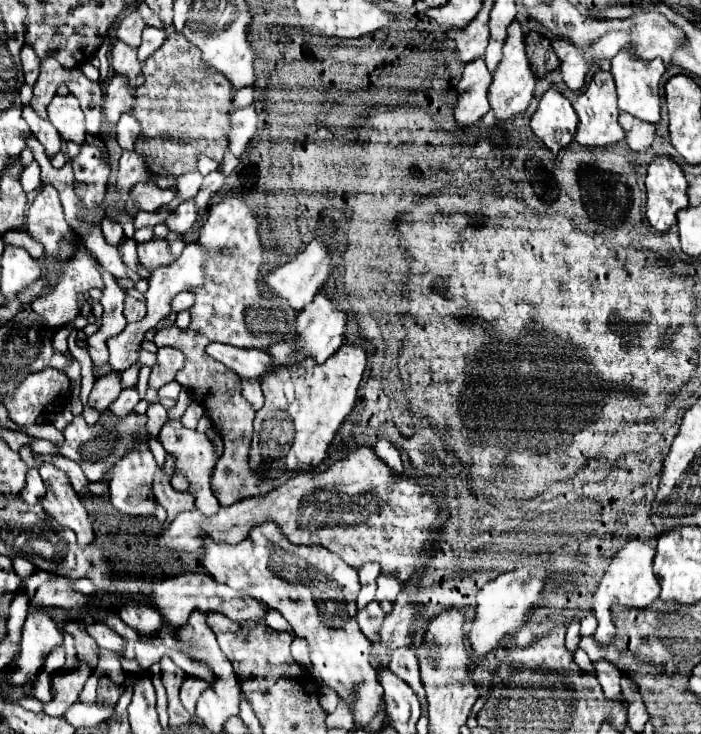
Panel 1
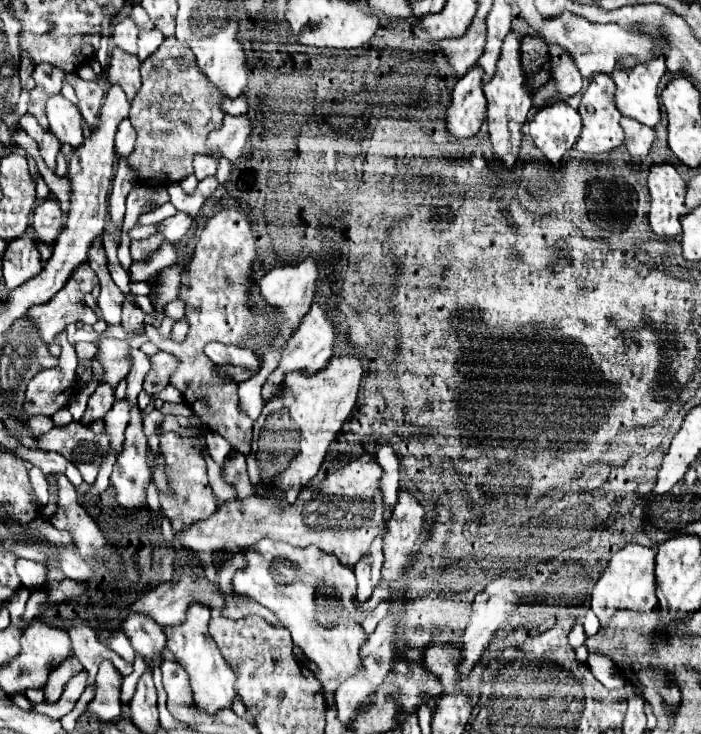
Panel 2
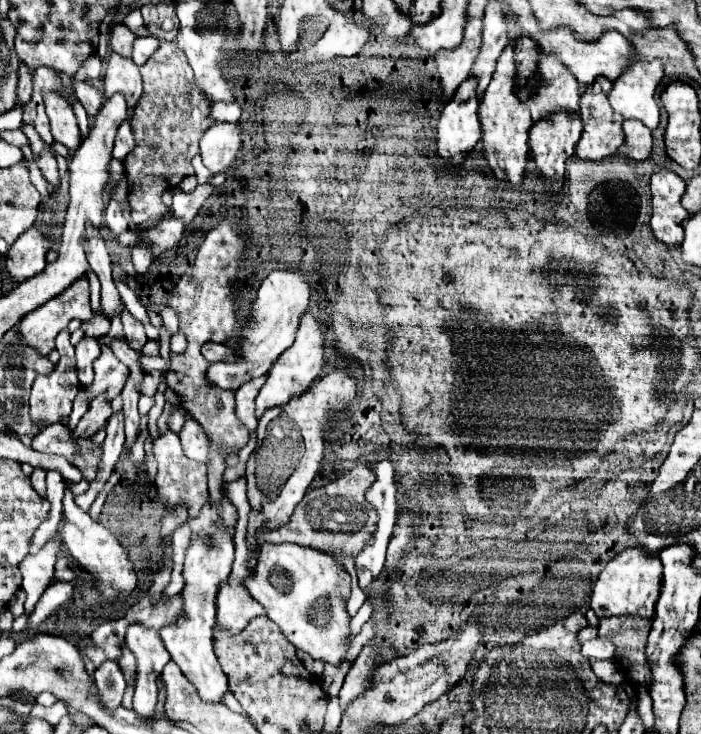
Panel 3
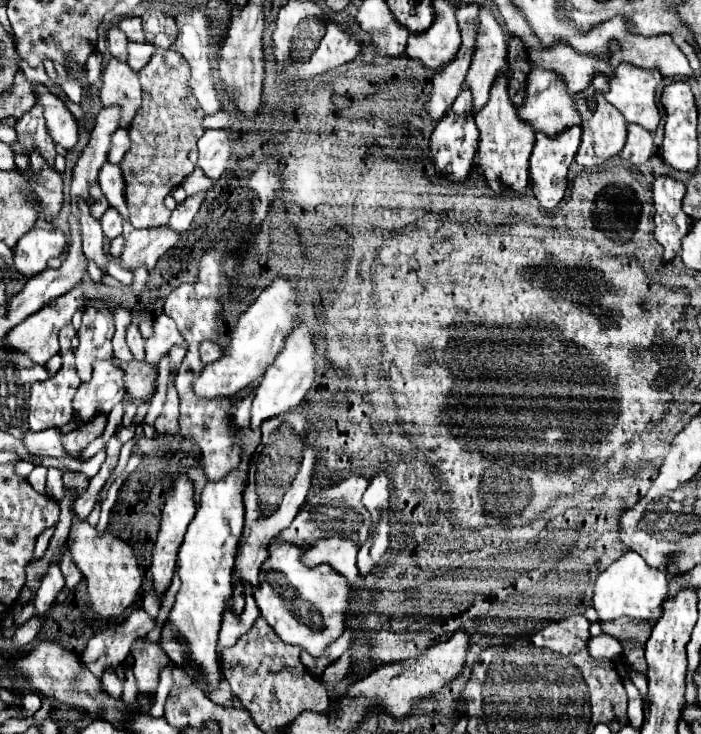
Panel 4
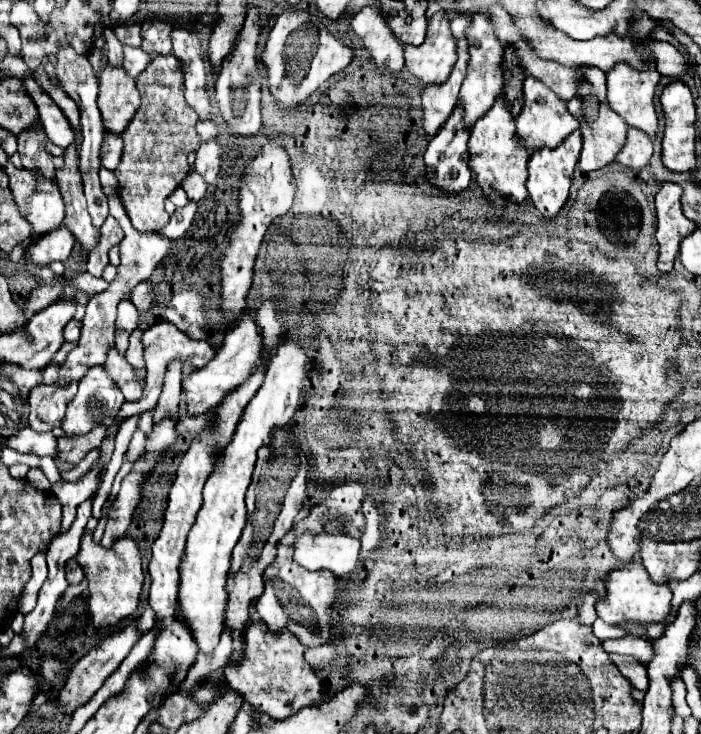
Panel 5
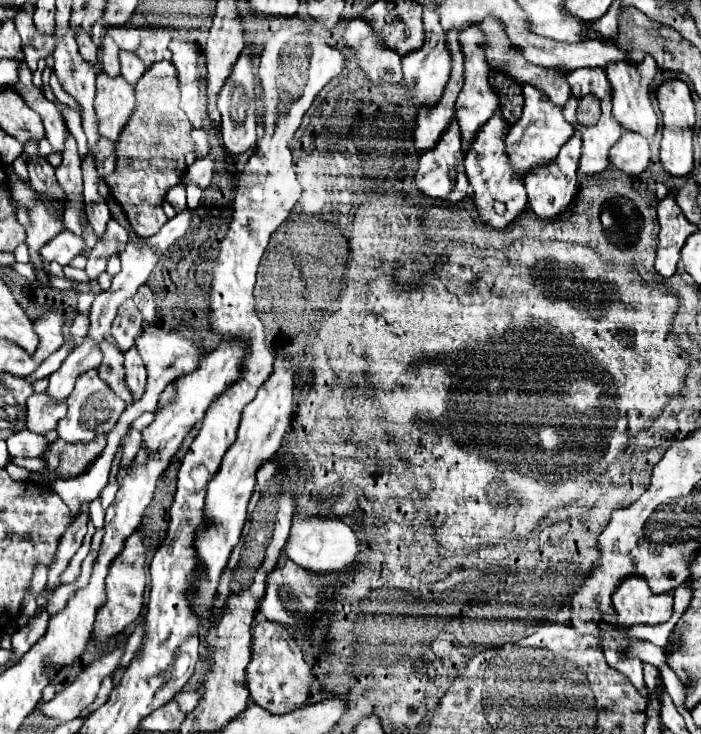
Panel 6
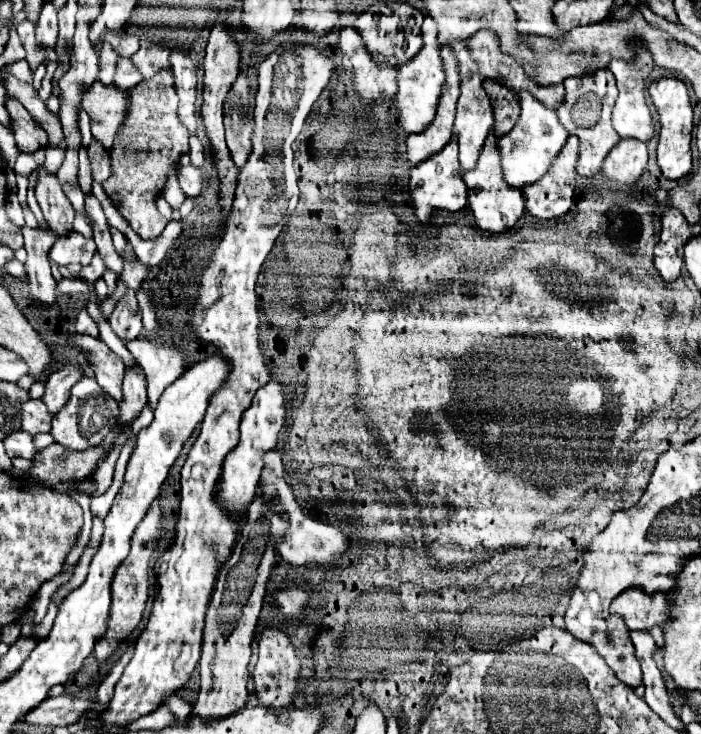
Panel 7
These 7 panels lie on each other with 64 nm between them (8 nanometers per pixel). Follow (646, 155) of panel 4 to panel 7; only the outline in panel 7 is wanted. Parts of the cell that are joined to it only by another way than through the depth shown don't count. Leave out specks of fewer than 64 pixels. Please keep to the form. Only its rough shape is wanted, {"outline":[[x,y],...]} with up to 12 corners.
{"outline":[[622,138],[602,164],[602,176],[634,184],[648,164],[648,146]]}

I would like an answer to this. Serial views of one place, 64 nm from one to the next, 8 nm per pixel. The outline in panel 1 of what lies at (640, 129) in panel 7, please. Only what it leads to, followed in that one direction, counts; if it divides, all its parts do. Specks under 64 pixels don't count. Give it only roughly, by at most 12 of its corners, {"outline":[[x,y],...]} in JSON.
{"outline":[[630,46],[612,58],[618,108],[660,120],[662,60]]}

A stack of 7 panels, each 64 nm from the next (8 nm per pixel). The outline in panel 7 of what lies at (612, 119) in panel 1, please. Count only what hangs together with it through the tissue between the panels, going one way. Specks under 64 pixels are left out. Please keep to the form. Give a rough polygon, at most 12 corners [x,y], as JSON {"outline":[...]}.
{"outline":[[616,88],[602,98],[592,128],[574,128],[580,138],[576,172],[596,176],[606,154],[620,142],[610,122]]}

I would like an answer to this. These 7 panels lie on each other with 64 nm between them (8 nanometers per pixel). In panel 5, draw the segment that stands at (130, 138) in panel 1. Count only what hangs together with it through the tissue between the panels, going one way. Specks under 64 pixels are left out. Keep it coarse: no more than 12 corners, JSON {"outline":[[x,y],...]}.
{"outline":[[120,134],[104,136],[102,166],[116,170],[122,160],[124,140]]}

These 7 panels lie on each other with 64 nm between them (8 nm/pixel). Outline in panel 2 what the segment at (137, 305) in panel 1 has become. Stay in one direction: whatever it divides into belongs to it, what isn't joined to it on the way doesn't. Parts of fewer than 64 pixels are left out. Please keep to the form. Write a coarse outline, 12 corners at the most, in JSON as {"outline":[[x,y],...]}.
{"outline":[[124,302],[122,326],[126,332],[142,328],[146,312],[140,306]]}

